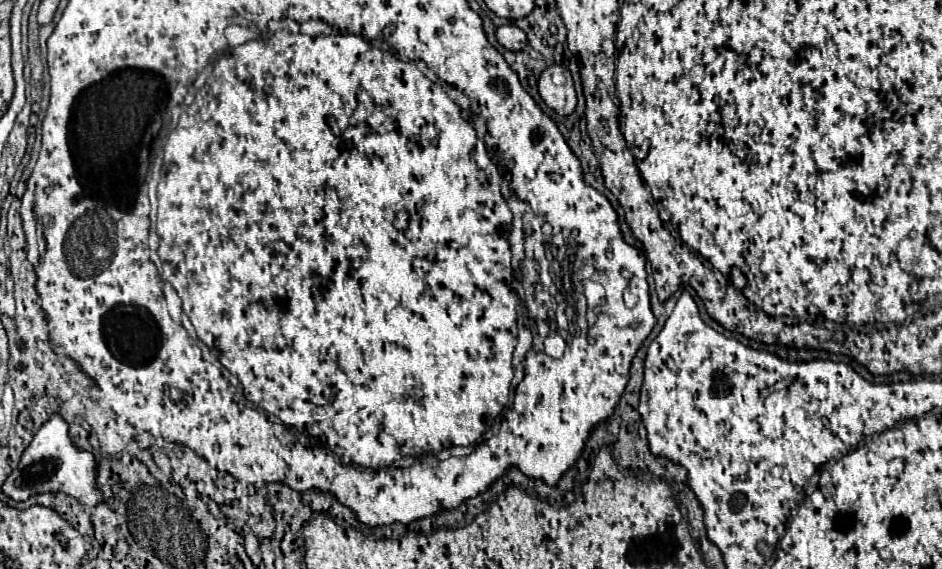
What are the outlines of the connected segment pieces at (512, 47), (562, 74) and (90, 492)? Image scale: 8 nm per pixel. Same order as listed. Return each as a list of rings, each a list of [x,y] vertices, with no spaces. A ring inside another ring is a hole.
[[[504,24],[496,30],[496,40],[500,46],[504,46],[506,50],[510,52],[520,52],[526,48],[528,40],[526,40],[526,34],[514,26],[514,24]]]
[[[548,66],[540,80],[538,80],[538,92],[548,108],[558,112],[560,116],[568,116],[576,108],[576,92],[572,76],[562,66]]]
[[[52,414],[36,432],[32,444],[24,450],[18,468],[6,478],[2,490],[16,502],[28,500],[30,494],[66,492],[68,496],[82,500],[86,506],[96,508],[98,504],[104,502],[102,490],[98,490],[96,484],[96,470],[98,470],[98,462],[94,462],[94,454],[86,450],[78,450],[78,446],[74,446],[70,438],[68,422],[64,422],[60,414]]]

